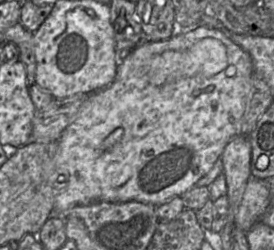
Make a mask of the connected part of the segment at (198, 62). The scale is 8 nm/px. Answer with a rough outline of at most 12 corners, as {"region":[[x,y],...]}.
{"region":[[222,30],[143,40],[54,156],[53,215],[160,205],[241,133]]}

